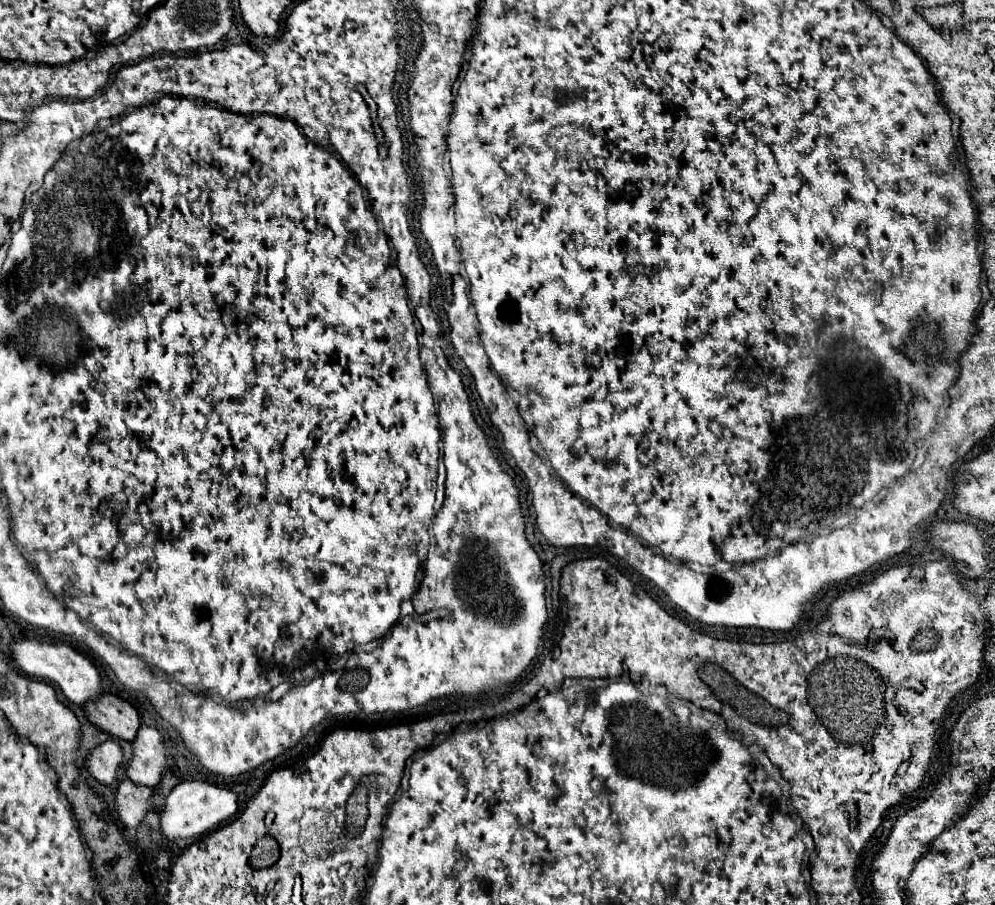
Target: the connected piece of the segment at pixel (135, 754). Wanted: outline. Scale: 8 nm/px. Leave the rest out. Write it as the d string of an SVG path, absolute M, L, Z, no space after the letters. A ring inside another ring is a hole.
M142 725L138 729L136 739L132 741L132 747L132 761L126 769L128 779L136 785L156 787L162 779L162 773L168 767L162 733L154 727Z

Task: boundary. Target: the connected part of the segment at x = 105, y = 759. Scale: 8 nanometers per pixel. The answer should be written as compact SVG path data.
M106 741L90 753L86 767L94 779L98 779L104 785L110 785L116 781L122 763L124 763L122 747L116 741Z

